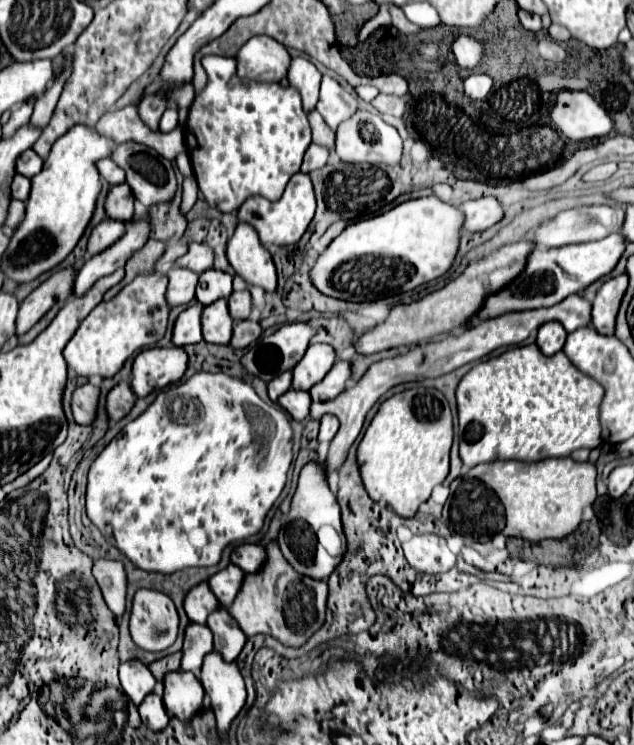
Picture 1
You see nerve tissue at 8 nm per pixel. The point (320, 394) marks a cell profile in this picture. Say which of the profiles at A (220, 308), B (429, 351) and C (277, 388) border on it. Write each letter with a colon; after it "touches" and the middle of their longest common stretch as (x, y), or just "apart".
A: apart
B: touches (330, 399)
C: apart

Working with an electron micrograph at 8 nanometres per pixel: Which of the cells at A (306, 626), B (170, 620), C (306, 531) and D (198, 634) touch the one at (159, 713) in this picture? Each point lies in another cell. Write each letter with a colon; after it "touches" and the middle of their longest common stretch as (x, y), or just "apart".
A: apart
B: apart
C: apart
D: apart

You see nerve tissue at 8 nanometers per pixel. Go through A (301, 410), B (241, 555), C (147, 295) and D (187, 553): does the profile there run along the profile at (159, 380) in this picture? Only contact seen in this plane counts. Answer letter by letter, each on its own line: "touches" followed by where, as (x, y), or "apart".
A: apart
B: apart
C: touches (146, 348)
D: touches (169, 385)

